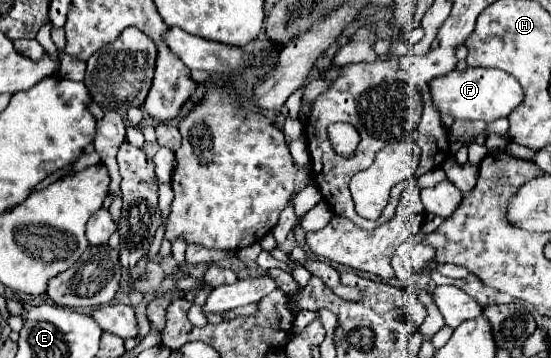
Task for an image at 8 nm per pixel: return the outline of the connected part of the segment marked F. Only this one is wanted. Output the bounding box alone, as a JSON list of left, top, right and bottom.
[430,68,524,124]

